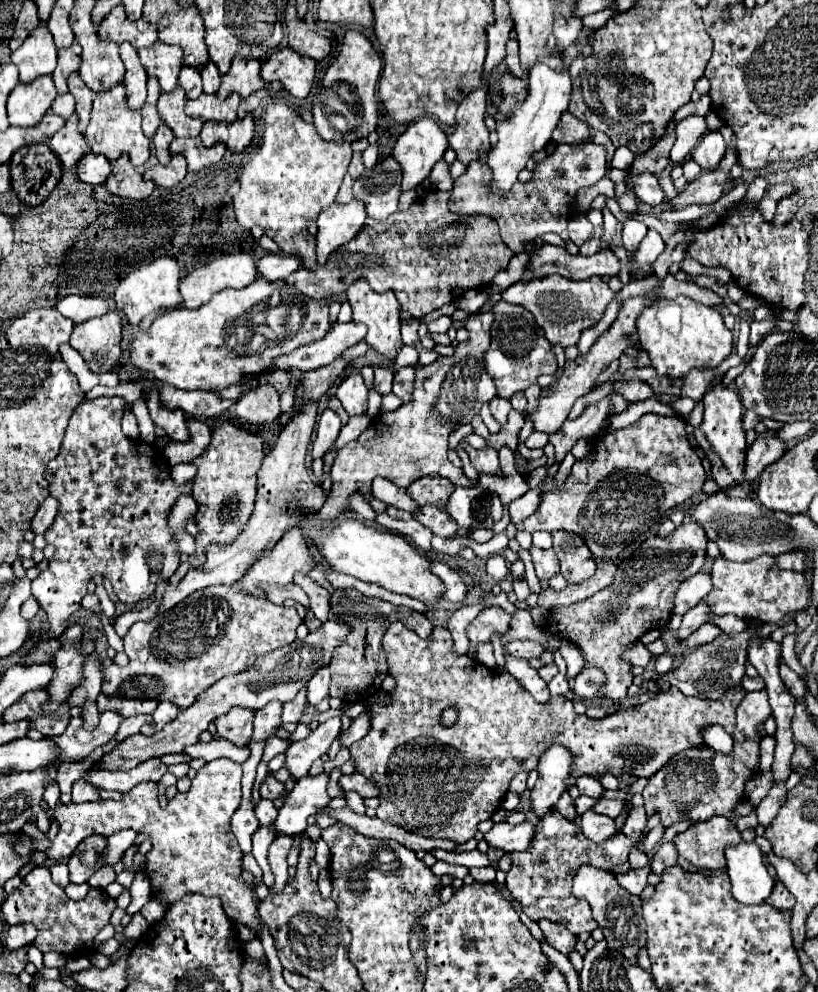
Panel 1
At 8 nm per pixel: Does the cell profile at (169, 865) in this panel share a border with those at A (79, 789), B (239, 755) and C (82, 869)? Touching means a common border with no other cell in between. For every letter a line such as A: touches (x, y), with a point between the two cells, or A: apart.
A: touches (85, 801)
B: touches (224, 757)
C: touches (85, 839)

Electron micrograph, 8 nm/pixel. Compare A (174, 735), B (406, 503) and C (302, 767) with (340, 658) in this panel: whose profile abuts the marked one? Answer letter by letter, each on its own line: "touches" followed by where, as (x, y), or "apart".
A: touches (342, 640)
B: apart
C: apart

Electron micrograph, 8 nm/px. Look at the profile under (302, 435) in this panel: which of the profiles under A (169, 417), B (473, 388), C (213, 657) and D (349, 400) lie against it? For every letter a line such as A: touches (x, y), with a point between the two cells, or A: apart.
A: apart
B: touches (323, 503)
C: touches (195, 591)
D: apart

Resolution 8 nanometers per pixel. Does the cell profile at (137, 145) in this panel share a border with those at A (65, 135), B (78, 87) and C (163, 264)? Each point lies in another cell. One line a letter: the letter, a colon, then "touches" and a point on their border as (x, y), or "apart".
A: touches (86, 142)
B: touches (90, 112)
C: apart

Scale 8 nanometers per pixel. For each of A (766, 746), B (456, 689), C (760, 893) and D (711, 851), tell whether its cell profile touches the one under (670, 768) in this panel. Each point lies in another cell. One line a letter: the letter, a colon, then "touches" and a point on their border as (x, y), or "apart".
A: touches (758, 755)
B: touches (735, 713)
C: apart
D: touches (715, 815)

